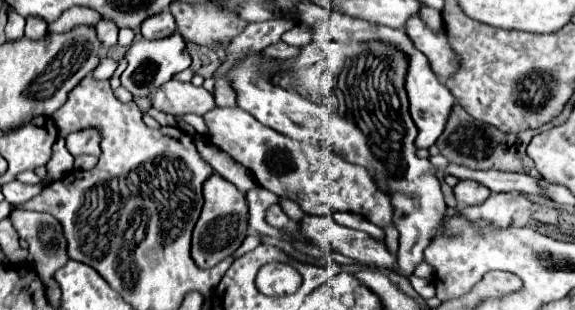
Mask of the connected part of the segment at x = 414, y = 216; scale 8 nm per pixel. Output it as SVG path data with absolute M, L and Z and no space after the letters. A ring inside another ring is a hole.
M311 42L301 48L301 54L291 60L269 60L261 54L251 54L245 62L237 64L225 76L231 80L237 92L237 104L251 112L261 124L301 142L311 142L313 146L325 146L335 150L347 162L361 164L373 174L377 182L387 184L387 192L393 196L395 206L395 226L399 230L399 249L397 256L398 273L410 275L416 264L424 259L424 250L430 244L431 234L445 214L445 200L439 188L439 180L433 174L429 160L419 160L415 156L415 136L417 128L409 116L409 100L405 92L407 76L407 56L385 44L385 42ZM341 58L347 58L347 72L331 72Z

